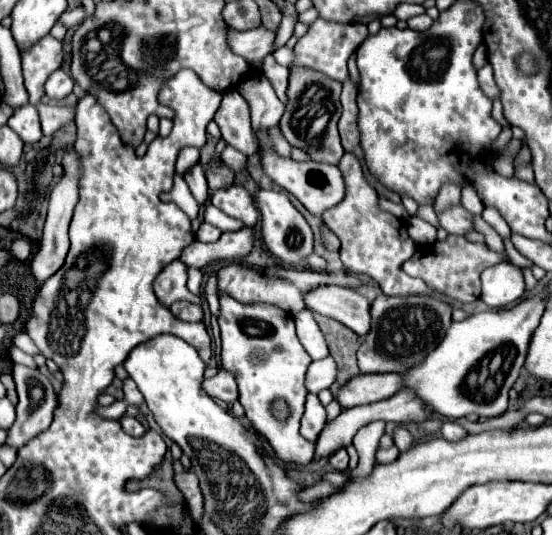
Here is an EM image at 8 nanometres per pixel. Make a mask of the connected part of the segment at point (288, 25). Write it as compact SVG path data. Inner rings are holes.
M284 16L280 26L278 26L278 38L276 38L276 50L280 46L284 46L288 42L288 38L294 34L294 24L298 22L298 18L292 18L292 16Z

